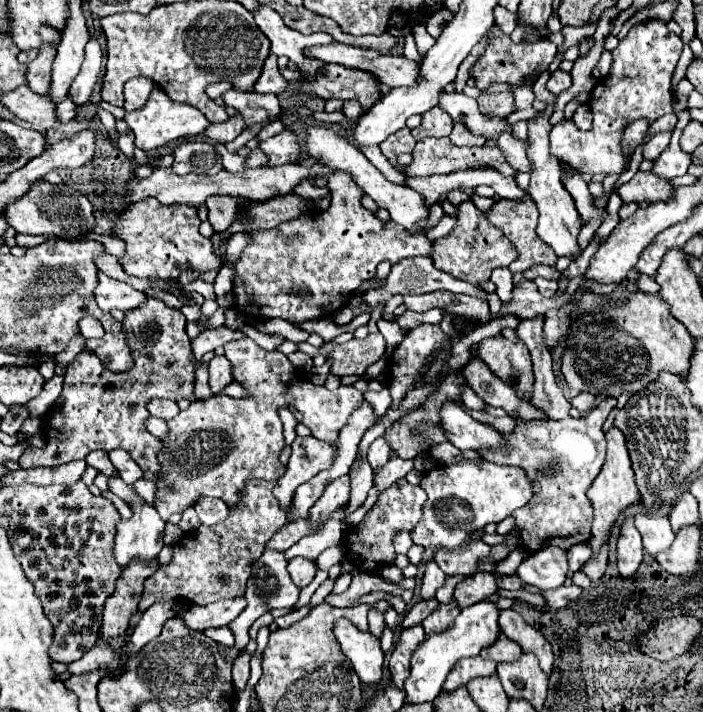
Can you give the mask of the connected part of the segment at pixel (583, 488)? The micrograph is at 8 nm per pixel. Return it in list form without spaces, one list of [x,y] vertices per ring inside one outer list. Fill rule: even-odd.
[[[607,398],[577,420],[517,420],[515,432],[509,434],[509,452],[479,452],[487,462],[525,468],[527,476],[533,480],[533,498],[513,514],[515,532],[521,536],[521,546],[525,550],[537,552],[547,546],[561,546],[567,550],[573,544],[589,540],[593,504],[587,498],[587,488],[603,466],[605,434],[601,426],[615,404],[615,398]]]

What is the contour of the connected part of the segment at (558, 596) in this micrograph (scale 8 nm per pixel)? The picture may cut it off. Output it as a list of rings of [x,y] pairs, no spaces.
[[[563,585],[554,590],[541,592],[541,594],[547,598],[547,608],[550,610],[558,610],[564,608],[569,602],[577,600],[581,593],[582,589],[575,585],[570,587]]]

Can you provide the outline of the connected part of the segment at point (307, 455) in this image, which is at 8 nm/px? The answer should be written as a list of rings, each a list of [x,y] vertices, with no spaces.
[[[297,436],[291,444],[293,452],[287,464],[285,474],[277,480],[275,496],[279,504],[287,510],[289,500],[295,492],[295,488],[307,480],[311,480],[321,470],[327,470],[333,466],[333,460],[337,458],[337,442],[325,442],[317,440],[313,436]]]

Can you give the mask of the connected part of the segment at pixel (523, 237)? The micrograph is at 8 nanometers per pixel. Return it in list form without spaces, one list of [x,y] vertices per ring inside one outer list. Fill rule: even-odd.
[[[501,198],[501,200],[497,200],[497,202],[491,206],[491,210],[485,212],[485,218],[487,218],[493,226],[501,228],[501,232],[503,232],[503,234],[509,238],[509,242],[517,248],[519,256],[517,256],[517,260],[511,262],[511,266],[509,266],[509,270],[511,270],[513,274],[515,274],[515,272],[525,272],[525,270],[529,270],[529,268],[535,266],[535,264],[555,266],[557,256],[555,256],[553,248],[549,248],[549,246],[535,234],[537,208],[535,208],[535,204],[533,204],[531,198],[525,198],[525,200],[503,200],[503,198]]]

